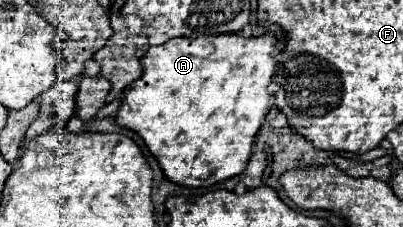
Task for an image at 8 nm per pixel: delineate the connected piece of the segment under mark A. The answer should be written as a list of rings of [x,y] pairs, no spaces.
[[[222,33],[196,39],[180,37],[164,45],[152,45],[142,57],[142,77],[124,91],[116,123],[136,131],[158,159],[166,177],[178,185],[210,187],[218,181],[236,177],[246,169],[256,133],[270,111],[266,87],[276,75],[276,53],[274,33],[264,33],[260,37],[246,37],[244,33]]]

